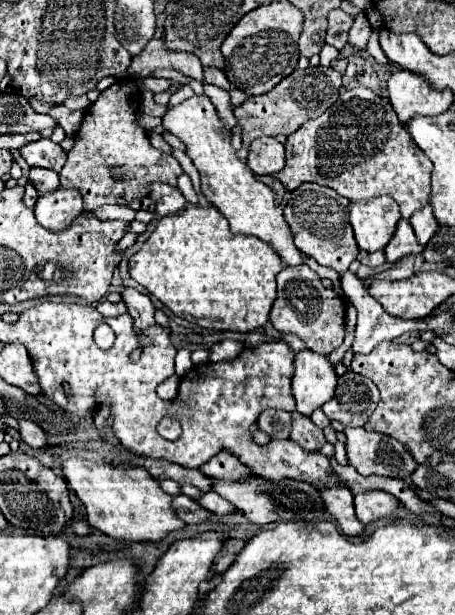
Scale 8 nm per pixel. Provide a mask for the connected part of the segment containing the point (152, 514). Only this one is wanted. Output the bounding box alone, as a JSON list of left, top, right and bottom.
[62,458,184,542]

